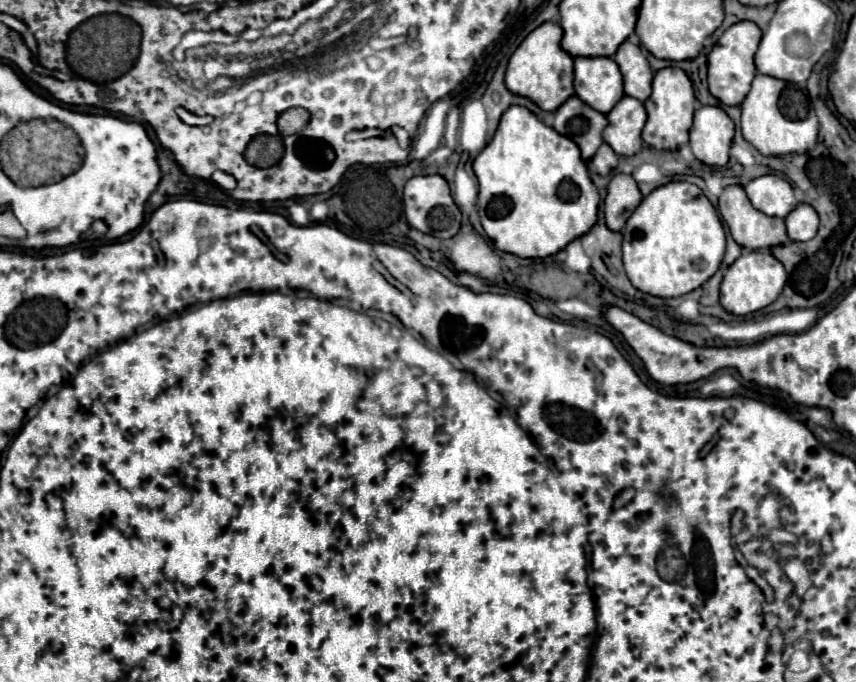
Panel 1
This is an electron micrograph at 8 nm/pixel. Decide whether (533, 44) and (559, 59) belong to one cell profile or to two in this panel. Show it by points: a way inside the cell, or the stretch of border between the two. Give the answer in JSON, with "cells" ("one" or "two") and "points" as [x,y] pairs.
{"cells":"one","points":[[546,56]]}

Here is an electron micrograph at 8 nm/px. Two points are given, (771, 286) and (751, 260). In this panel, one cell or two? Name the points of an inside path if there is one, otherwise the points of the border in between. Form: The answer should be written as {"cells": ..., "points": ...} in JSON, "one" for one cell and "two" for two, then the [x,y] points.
{"cells":"one","points":[[760,275]]}

